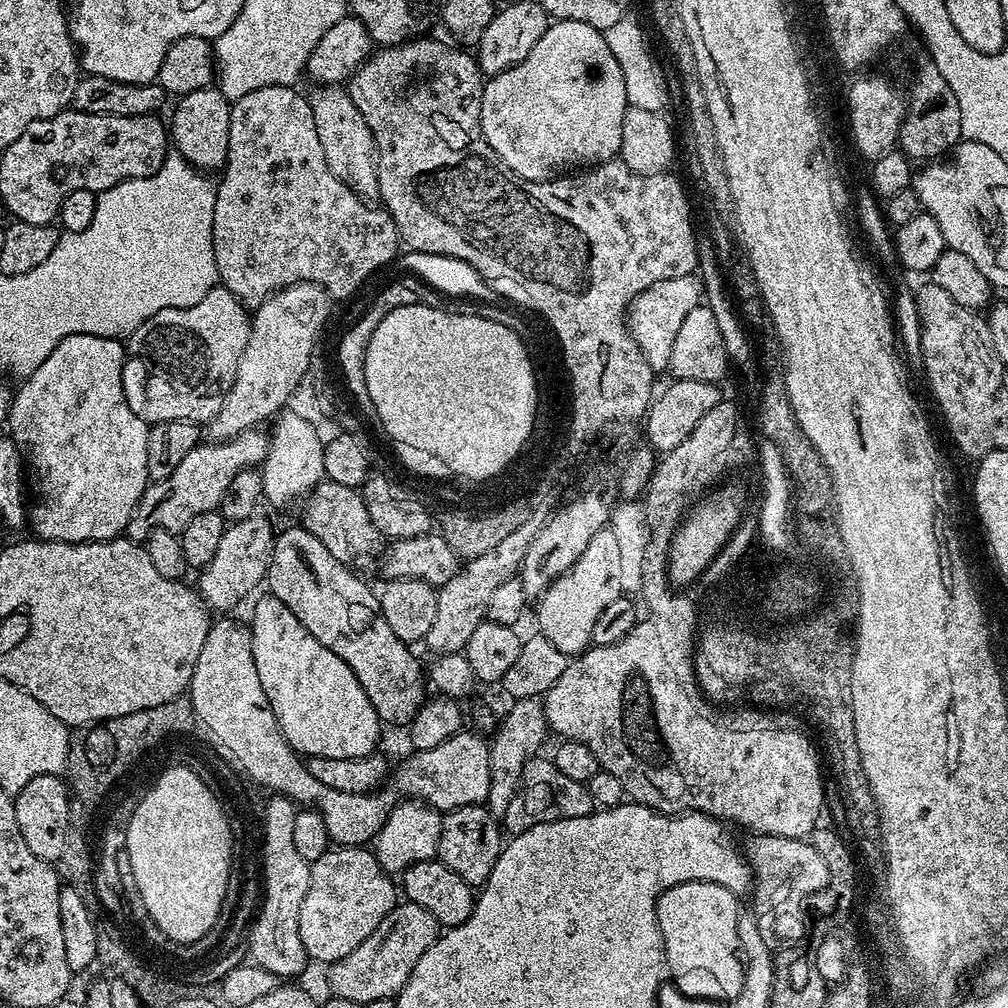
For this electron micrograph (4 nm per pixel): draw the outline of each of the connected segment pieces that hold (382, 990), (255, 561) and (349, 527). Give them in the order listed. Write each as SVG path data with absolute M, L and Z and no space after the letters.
M407 902L397 903L392 912L382 918L374 934L358 946L358 950L331 965L329 972L332 973L328 976L328 984L333 988L331 991L338 998L350 998L350 1002L392 1000L400 995L418 958L430 950L437 935L436 919L425 908Z
M255 514L246 518L244 521L229 523L222 534L222 542L218 542L218 550L214 554L214 558L210 558L210 562L199 573L200 584L198 583L198 591L204 603L209 609L220 611L224 614L227 608L236 608L256 587L265 583L268 567L270 566L270 558L274 550L274 542L276 541L277 533L272 532L272 524L266 517L261 514Z
M325 479L316 485L311 493L312 505L302 520L303 527L308 529L338 562L352 566L355 560L364 560L382 543L379 530L370 522L370 514L366 510L363 495L350 486L338 486L338 482Z

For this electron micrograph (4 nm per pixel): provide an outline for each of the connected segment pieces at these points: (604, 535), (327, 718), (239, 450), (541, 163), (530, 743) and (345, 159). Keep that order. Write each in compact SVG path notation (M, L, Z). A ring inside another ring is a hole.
M611 530L594 534L590 546L582 552L582 558L564 576L553 580L544 595L539 597L536 620L540 623L539 635L545 636L562 654L575 658L587 652L592 644L594 622L602 610L610 607L615 600L621 599L621 545Z
M264 594L253 606L250 631L258 682L262 682L280 733L292 749L304 758L362 758L377 751L382 722L370 706L366 690L354 678L354 670L334 650L326 650L271 594Z
M253 430L238 434L233 440L197 444L186 458L182 458L178 470L174 470L170 478L149 483L128 523L127 539L147 541L155 528L179 534L194 522L194 518L198 518L198 514L217 511L235 476L240 471L259 469L263 465L268 457L268 442L269 437L265 433L263 436L260 430Z
M556 20L549 23L546 34L538 38L538 46L522 62L485 83L480 125L486 142L511 172L527 180L547 180L561 170L595 166L613 159L620 151L622 122L629 107L622 66L610 54L603 31L586 22Z
M539 699L518 700L504 716L504 721L495 729L496 737L491 737L488 757L490 758L490 790L486 807L493 816L502 818L510 802L519 793L520 779L528 761L537 755L536 752L550 736L548 719L544 717L544 705Z
M329 84L315 90L317 92L311 93L310 96L314 130L318 130L318 142L322 142L322 154L326 154L326 166L330 166L330 174L334 174L338 182L350 186L350 190L354 190L362 197L379 197L376 143L370 126L366 126L366 118L362 118L362 110L354 106L347 87Z

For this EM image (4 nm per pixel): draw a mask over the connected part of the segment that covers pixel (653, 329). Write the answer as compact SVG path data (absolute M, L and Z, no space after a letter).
M699 275L682 278L666 278L666 282L654 282L650 290L638 294L628 309L628 331L632 333L634 342L642 350L642 354L650 362L653 370L667 369L671 362L671 350L674 349L675 338L682 322L695 307L702 304L704 286Z

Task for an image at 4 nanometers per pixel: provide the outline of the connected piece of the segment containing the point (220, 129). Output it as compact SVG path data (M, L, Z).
M209 86L187 93L175 101L176 109L170 120L170 144L179 156L204 174L223 169L230 142L232 104L221 94L219 87Z

